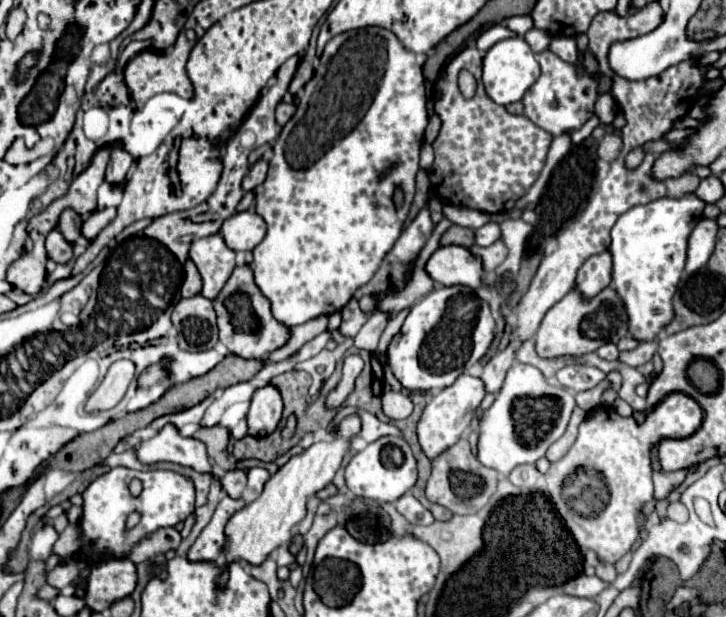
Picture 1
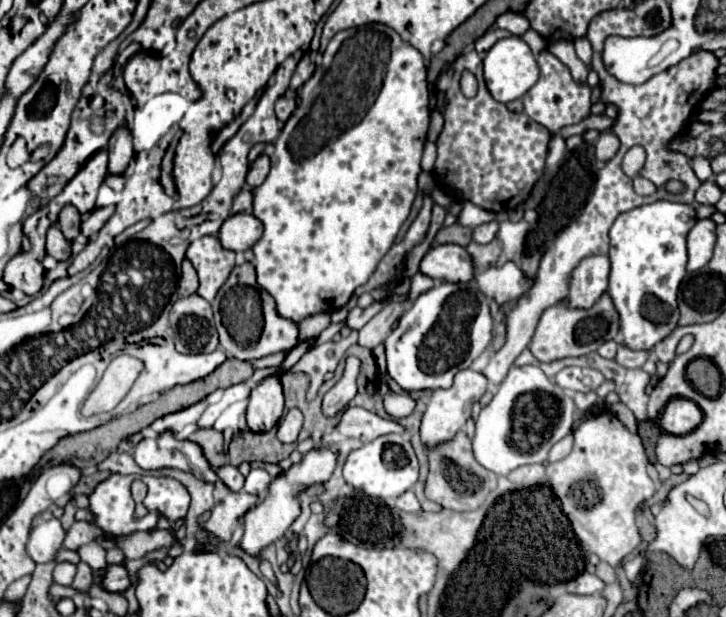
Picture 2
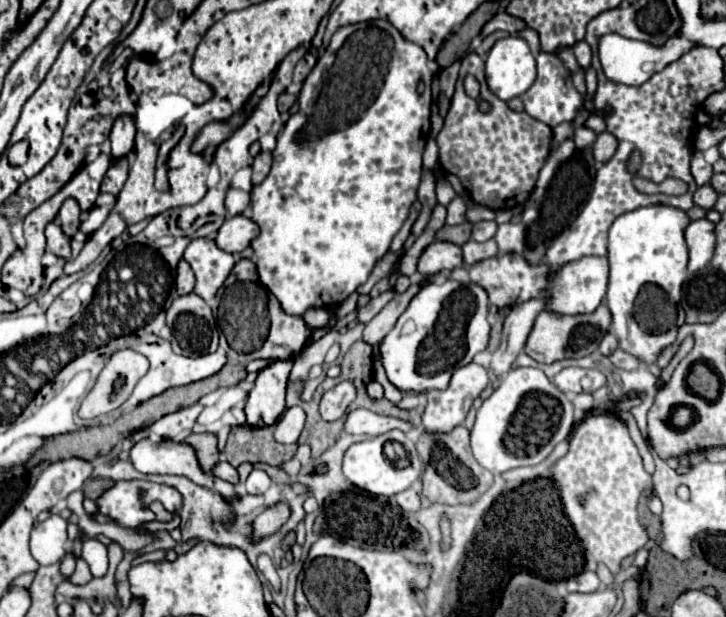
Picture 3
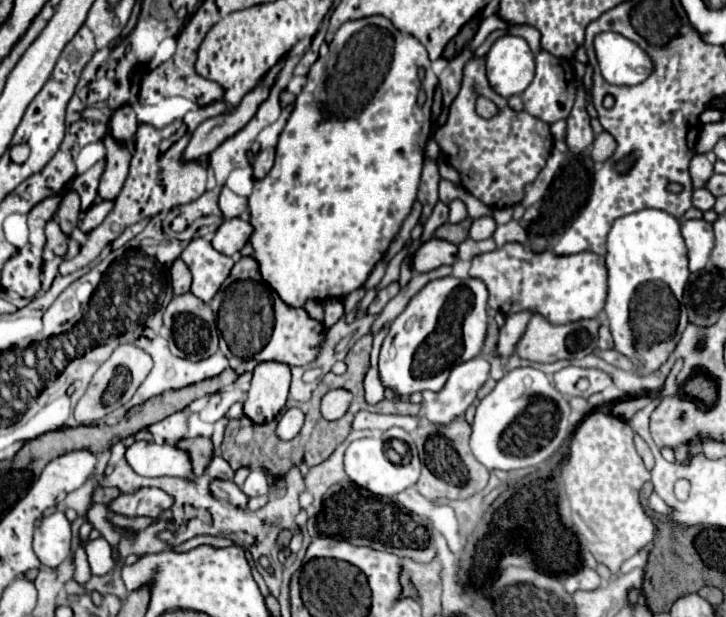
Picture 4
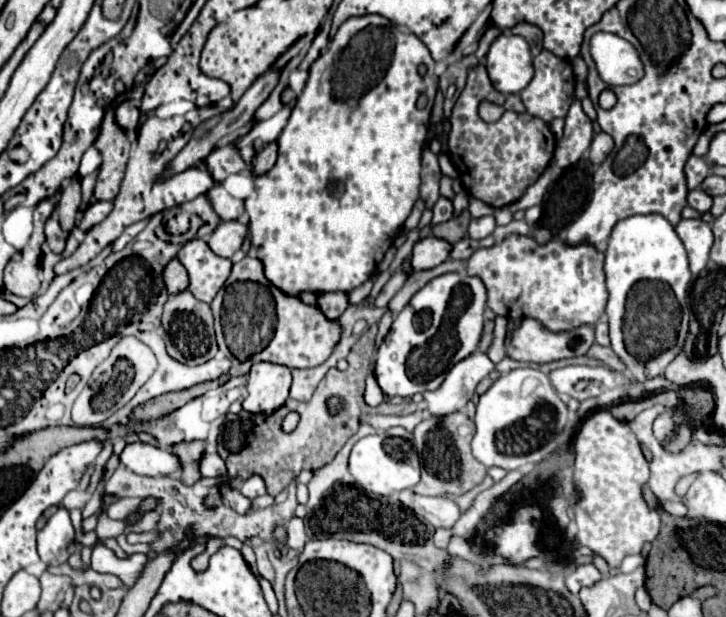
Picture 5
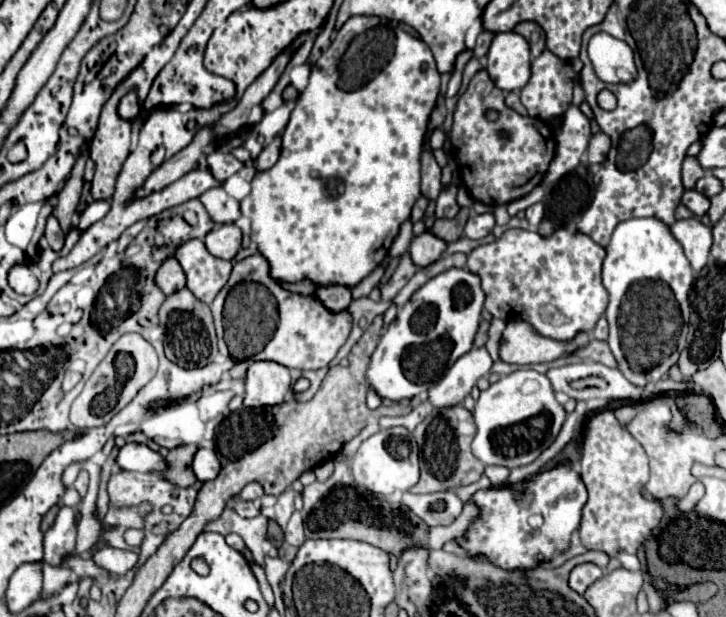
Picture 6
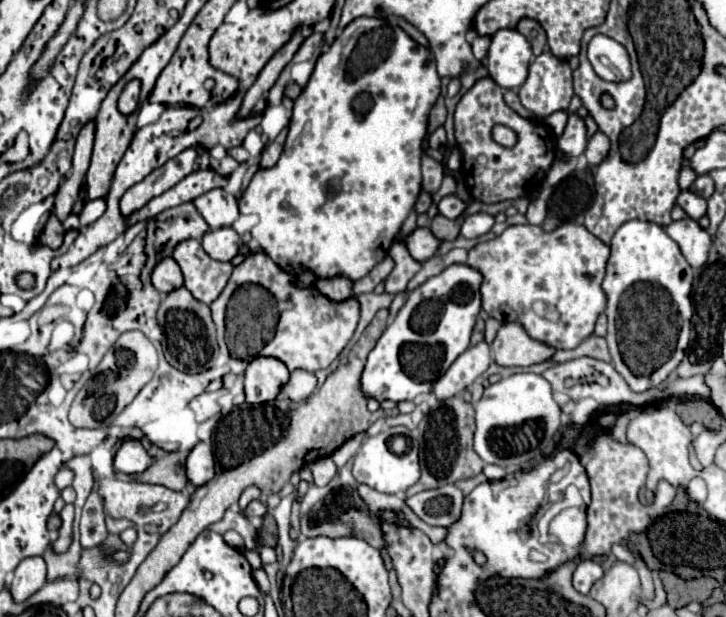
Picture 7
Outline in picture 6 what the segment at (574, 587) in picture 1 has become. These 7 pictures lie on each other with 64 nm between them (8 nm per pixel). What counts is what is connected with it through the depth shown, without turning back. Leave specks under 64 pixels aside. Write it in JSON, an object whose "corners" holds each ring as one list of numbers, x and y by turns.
{"corners":[[580,564,570,572,570,588,578,594,582,594,590,584,594,584,602,576,602,570,596,564]]}

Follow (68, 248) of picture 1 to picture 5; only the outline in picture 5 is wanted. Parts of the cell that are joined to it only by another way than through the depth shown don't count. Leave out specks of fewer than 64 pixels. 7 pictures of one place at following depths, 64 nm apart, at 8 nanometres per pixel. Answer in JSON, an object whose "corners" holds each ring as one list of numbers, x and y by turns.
{"corners":[[50,218,46,222,46,242,54,254,62,254,62,250,66,246,66,238,68,238,68,234,60,228,58,220]]}

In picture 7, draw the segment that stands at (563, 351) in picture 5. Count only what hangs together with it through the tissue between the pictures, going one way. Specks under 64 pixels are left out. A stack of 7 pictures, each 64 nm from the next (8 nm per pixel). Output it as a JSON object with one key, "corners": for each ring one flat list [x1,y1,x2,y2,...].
{"corners":[[506,322,492,344,494,360,500,366,532,366,546,362,554,356,554,352,556,348,550,344,530,338,518,322]]}

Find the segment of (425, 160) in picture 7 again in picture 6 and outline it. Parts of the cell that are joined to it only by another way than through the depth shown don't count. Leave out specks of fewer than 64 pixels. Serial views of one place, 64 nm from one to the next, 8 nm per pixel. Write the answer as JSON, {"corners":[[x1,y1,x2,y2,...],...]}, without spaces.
{"corners":[[430,150,422,152,422,196,426,196,428,200,436,200,442,192,440,172,442,170,434,160,432,152]]}

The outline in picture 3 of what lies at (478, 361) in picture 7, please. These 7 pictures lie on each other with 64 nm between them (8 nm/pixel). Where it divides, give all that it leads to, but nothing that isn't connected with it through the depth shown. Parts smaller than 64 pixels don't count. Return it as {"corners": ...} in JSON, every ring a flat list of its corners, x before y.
{"corners":[[468,364,468,366,462,366,454,372,452,380,450,380,450,386,446,390,430,390,426,394,428,398,428,404,426,404,426,410,424,410,424,416,422,416,422,424,426,428,426,432,432,432,432,434,444,434,444,432,450,432,452,428,460,426,468,414,468,410,472,408,472,402,480,396,480,392,488,386,488,372,486,368,478,366,478,364]]}

